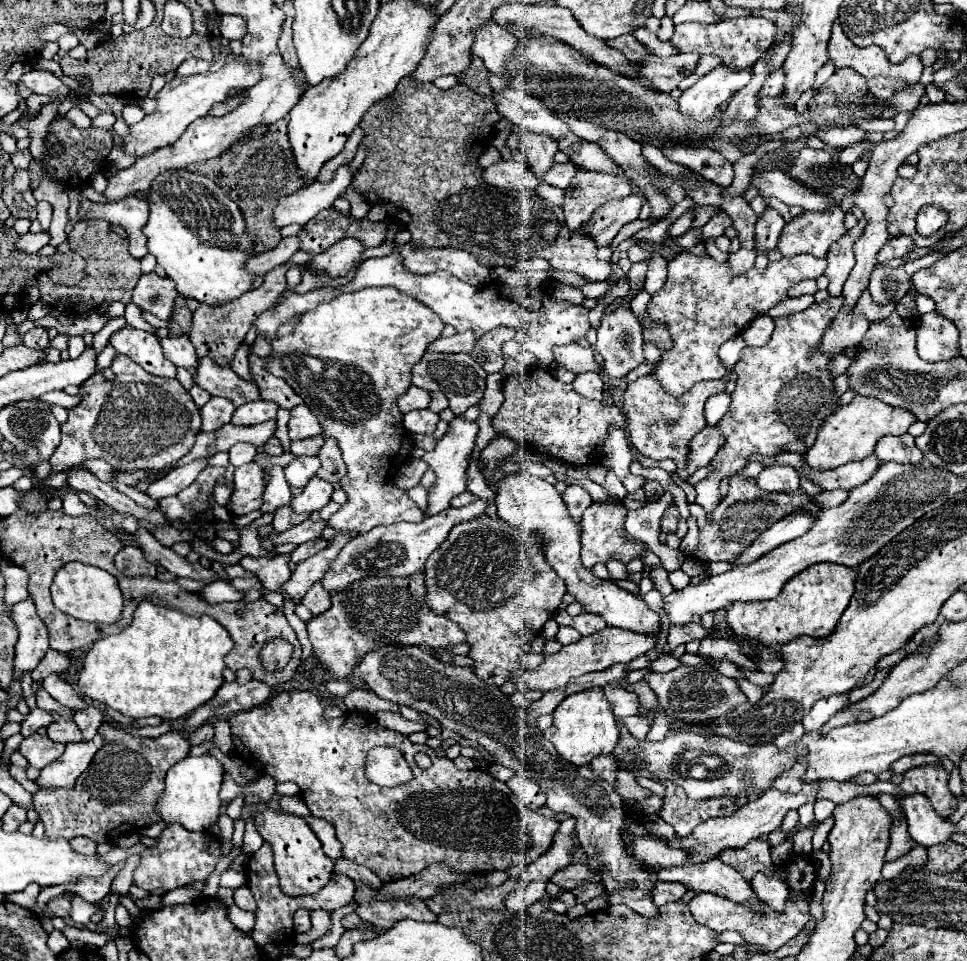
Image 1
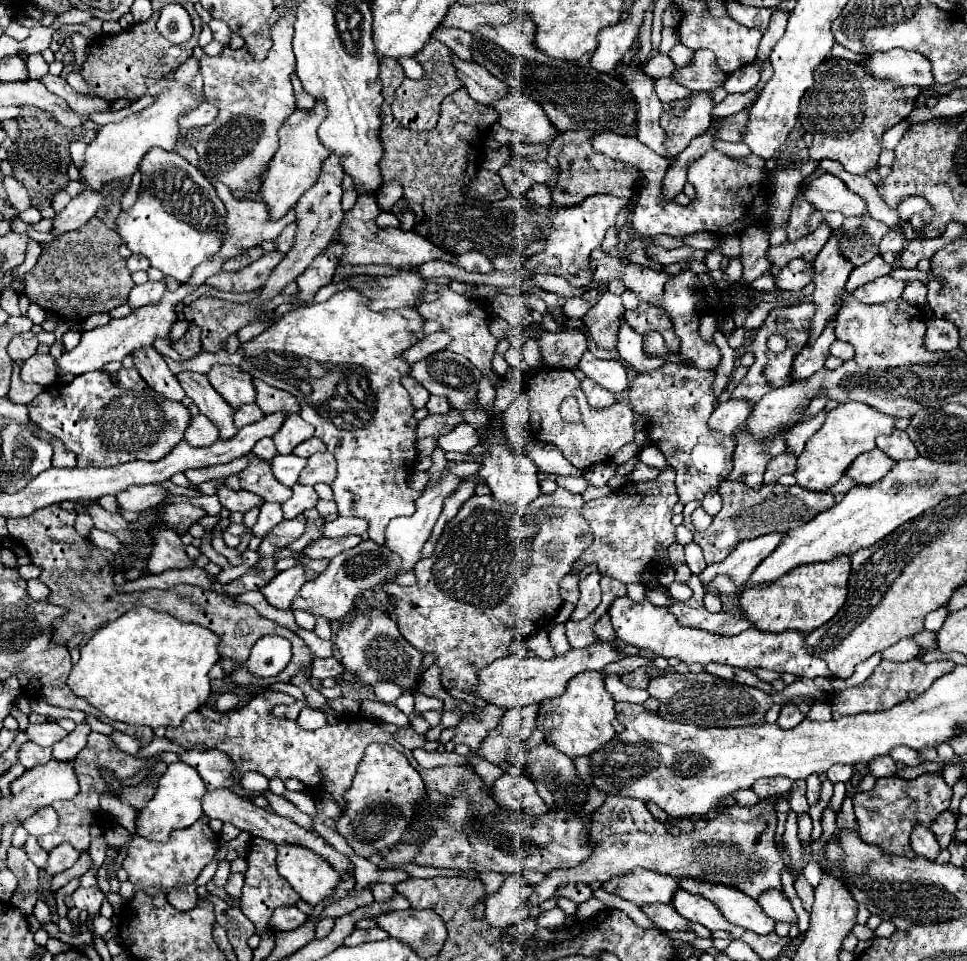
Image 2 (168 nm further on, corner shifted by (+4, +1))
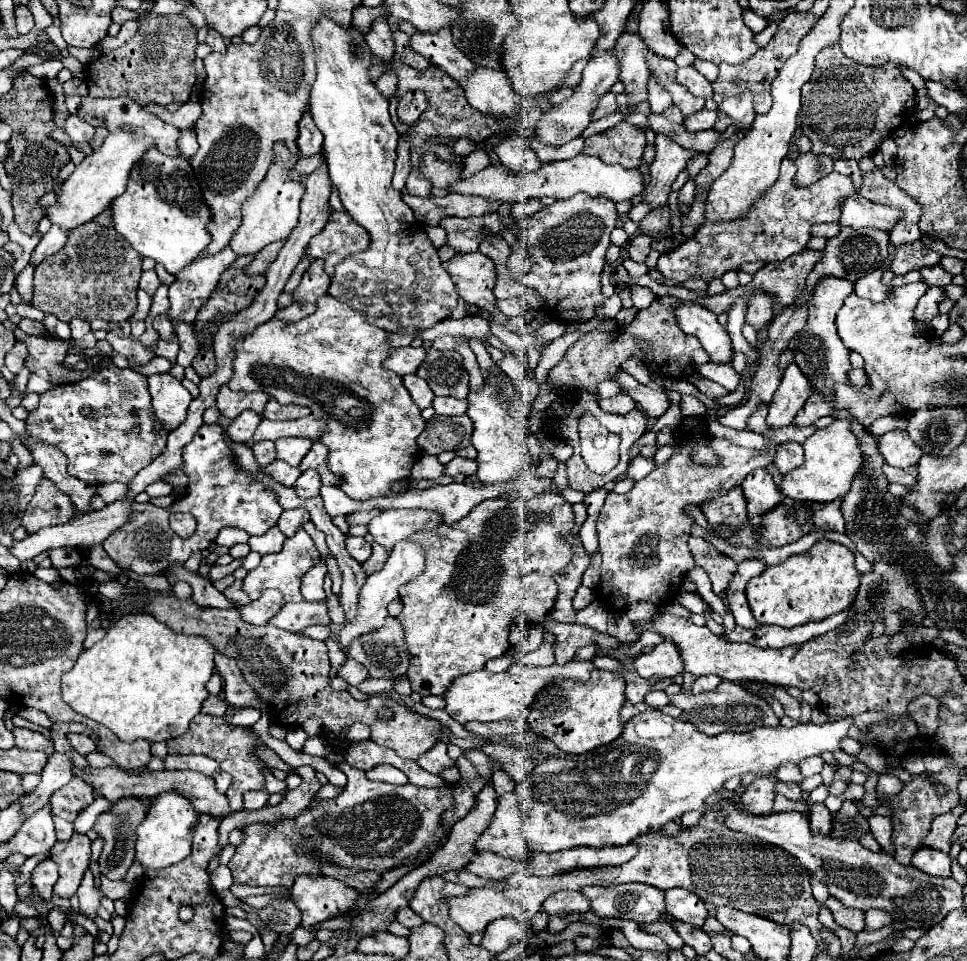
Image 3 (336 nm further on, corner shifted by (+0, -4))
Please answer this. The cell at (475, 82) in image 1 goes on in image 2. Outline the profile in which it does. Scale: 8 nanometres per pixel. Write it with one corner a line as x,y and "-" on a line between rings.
430,39
430,41
426,43
426,47
424,47
420,53
416,53
416,61
424,67
426,75
424,75
424,79
420,79
420,81
406,79
406,81
402,83
400,91
396,91
396,99
394,99
394,103
392,103
392,111
394,111
394,117
396,117
404,127
414,129
414,131
428,131
428,129
432,129
432,127
436,125
436,121
438,121
438,111
440,111
438,105
440,105
440,101
442,101
446,95
450,95
450,93
454,93
456,89
460,89
462,83
460,83
460,79
458,79
458,75
456,75
454,63
452,63
452,51
450,51
444,43
440,43
440,41

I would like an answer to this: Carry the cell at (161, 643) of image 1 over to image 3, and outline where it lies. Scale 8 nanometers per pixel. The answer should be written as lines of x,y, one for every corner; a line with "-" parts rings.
142,612
142,614
126,614
126,616
122,616
120,620
116,620
116,622
108,628
106,636
104,636
100,642
96,642
96,644
94,644
92,648
88,648
88,650
84,650
84,652
78,656
74,668
62,676
62,698
64,698
64,702
66,702
68,706
74,708
74,712
78,712
78,714
82,714
82,716
86,716
86,718
90,718
90,720
94,720
94,722
110,728
110,730
112,730
120,740
124,740
124,742
134,742
134,740
138,740
138,738
148,740
150,744
152,744
152,742
166,742
166,740
170,740
170,738
182,736
182,734
188,730
190,720
200,712
202,702
208,698
206,682
210,680
212,672
214,672
214,646
212,646
208,640
204,640
204,638
200,638
200,636
176,634
176,632
172,632
166,624
158,622
152,614
144,614
144,612

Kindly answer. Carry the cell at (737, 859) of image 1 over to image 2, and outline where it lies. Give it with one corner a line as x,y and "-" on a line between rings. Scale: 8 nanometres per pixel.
776,889
764,891
758,897
758,905
764,909
766,915
770,915
776,921
788,921
788,923
796,921
796,913
794,913
788,897
782,891
776,891

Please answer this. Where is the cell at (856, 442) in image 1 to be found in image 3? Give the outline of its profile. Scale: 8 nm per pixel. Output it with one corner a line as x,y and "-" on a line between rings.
834,420
828,428
816,430
810,438
806,438
804,464
800,468
794,468
792,472
784,474
778,490
780,490
780,494
784,494
792,500
832,502
848,492
860,466
862,466
862,456
860,456
858,440
850,432
848,420

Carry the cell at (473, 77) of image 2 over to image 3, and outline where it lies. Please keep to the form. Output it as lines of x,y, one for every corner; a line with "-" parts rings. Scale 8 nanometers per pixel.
450,28
444,32
416,32
410,36
412,50
422,54
434,66
440,66
454,80
466,78
476,66
454,46

